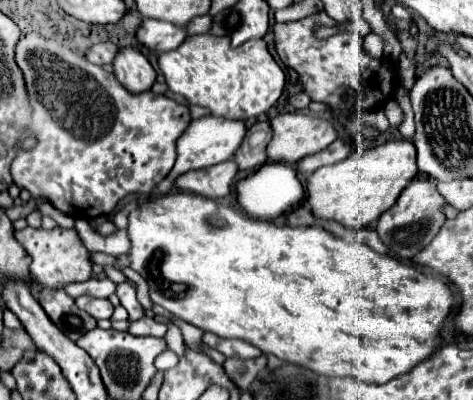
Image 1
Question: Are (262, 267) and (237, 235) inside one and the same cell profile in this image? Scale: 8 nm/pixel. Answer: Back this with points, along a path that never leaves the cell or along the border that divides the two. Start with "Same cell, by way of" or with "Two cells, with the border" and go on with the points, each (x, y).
Same cell, by way of (247, 257)

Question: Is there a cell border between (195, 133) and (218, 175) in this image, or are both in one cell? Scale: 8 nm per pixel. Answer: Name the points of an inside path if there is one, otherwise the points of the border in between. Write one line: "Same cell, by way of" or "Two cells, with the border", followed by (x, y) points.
Two cells, with the border (174, 190), (174, 180), (182, 174), (192, 170), (208, 169), (210, 166), (220, 165), (220, 162), (233, 159)

